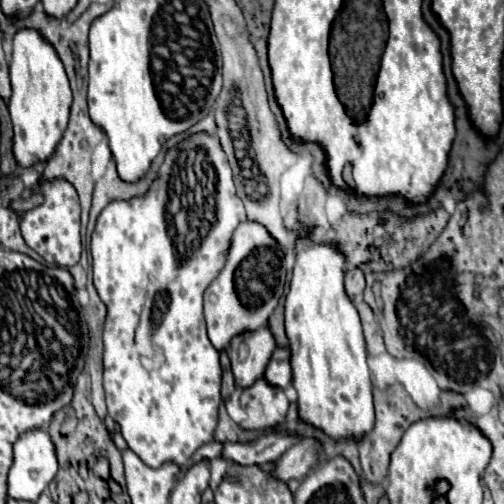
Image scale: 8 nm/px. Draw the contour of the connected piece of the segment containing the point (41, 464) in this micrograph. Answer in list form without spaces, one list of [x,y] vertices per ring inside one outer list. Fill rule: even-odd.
[[[34,428],[32,432],[24,432],[14,444],[14,464],[8,474],[8,496],[16,500],[30,500],[36,502],[42,490],[50,484],[50,480],[58,472],[56,448],[52,438],[48,436],[48,428]]]

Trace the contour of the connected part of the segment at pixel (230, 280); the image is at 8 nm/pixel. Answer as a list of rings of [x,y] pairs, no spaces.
[[[244,220],[234,230],[224,268],[218,272],[204,294],[208,338],[216,350],[228,348],[230,340],[236,334],[244,330],[258,330],[268,322],[272,310],[278,304],[278,298],[284,292],[286,270],[282,268],[282,258],[282,246],[260,222]]]

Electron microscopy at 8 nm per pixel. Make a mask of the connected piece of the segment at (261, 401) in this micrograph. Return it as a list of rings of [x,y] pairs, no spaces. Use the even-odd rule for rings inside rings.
[[[256,380],[252,386],[242,390],[242,408],[248,418],[240,424],[246,430],[264,430],[284,422],[288,412],[288,398],[284,396],[282,388],[272,388],[264,380]]]

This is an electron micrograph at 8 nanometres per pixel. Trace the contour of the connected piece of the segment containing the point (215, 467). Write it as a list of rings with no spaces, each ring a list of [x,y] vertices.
[[[219,456],[211,462],[211,478],[209,486],[213,492],[217,490],[218,486],[220,485],[220,482],[222,482],[222,478],[224,477],[224,474],[227,472],[228,466],[229,462],[225,460],[222,456]]]

